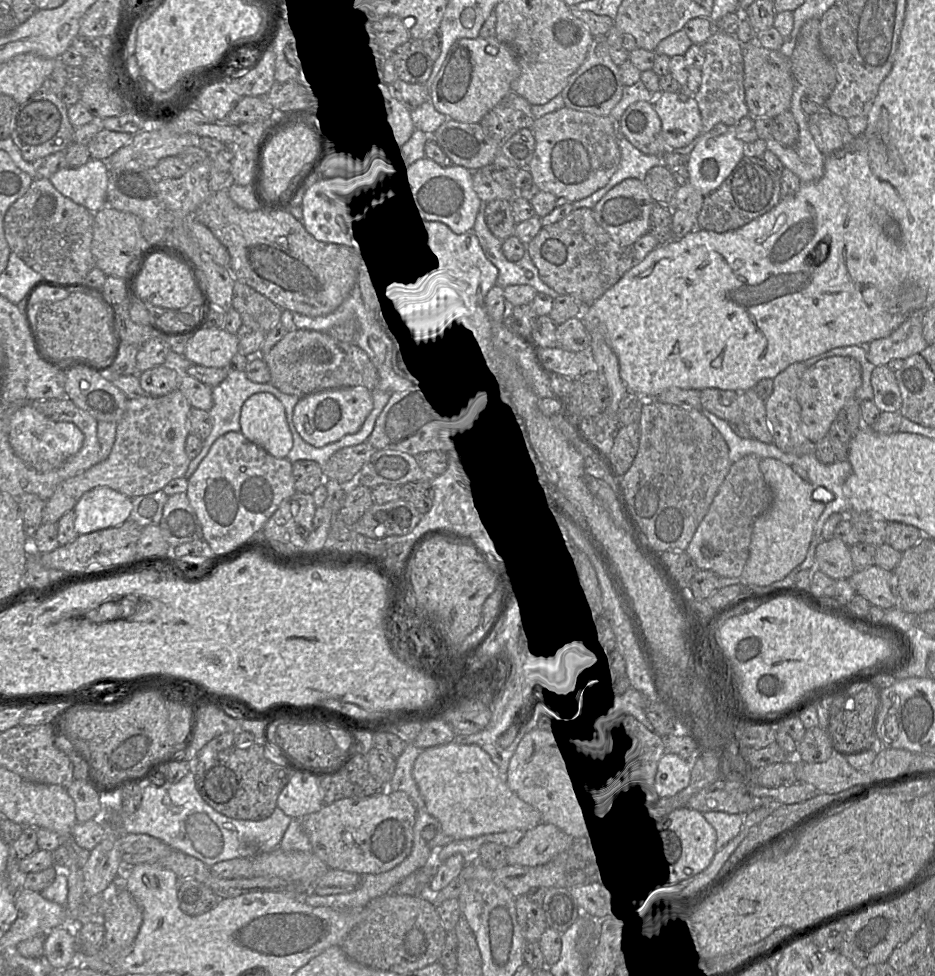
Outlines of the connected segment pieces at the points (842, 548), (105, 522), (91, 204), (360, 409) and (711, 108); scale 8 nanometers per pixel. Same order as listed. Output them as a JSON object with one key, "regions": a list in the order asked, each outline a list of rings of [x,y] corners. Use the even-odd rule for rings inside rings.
{"regions":[[[[835,537],[819,543],[815,552],[816,567],[831,578],[848,579],[856,571],[850,547]]],[[[100,486],[84,493],[73,511],[75,530],[87,534],[123,524],[132,511],[132,501],[119,491]]],[[[90,159],[77,168],[64,168],[49,177],[63,196],[95,213],[107,205],[109,167],[106,161]]],[[[364,387],[332,389],[300,397],[293,411],[293,421],[297,432],[306,442],[323,447],[357,432],[372,409],[370,390]]],[[[714,31],[701,44],[703,51],[702,79],[694,98],[700,111],[703,132],[723,123],[733,128],[741,118],[749,115],[744,90],[744,59],[742,45],[735,36]]]]}

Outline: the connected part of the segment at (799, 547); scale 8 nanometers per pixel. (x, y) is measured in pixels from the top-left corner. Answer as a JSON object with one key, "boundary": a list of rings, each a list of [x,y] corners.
{"boundary":[[[763,458],[760,461],[760,469],[773,493],[773,500],[770,507],[754,522],[749,557],[739,576],[739,584],[743,585],[766,586],[783,579],[797,567],[806,556],[815,524],[825,508],[825,503],[812,498],[815,489],[810,482],[804,480],[791,466],[775,458]]]}

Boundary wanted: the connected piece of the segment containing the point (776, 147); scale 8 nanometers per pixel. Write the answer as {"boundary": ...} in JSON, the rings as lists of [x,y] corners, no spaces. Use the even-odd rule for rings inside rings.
{"boundary":[[[794,79],[790,110],[799,127],[799,138],[794,147],[787,147],[775,139],[766,140],[766,147],[782,162],[785,168],[794,172],[802,182],[820,179],[824,172],[825,155],[818,149],[808,126],[808,117],[801,106],[805,95],[803,86]]]}

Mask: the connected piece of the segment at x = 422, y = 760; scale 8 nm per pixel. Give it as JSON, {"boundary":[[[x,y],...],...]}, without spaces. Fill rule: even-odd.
{"boundary":[[[455,741],[424,749],[413,767],[413,778],[430,815],[441,824],[443,832],[454,840],[476,838],[511,830],[528,831],[543,823],[541,813],[521,800],[501,779],[501,774],[490,756],[477,745]]]}

